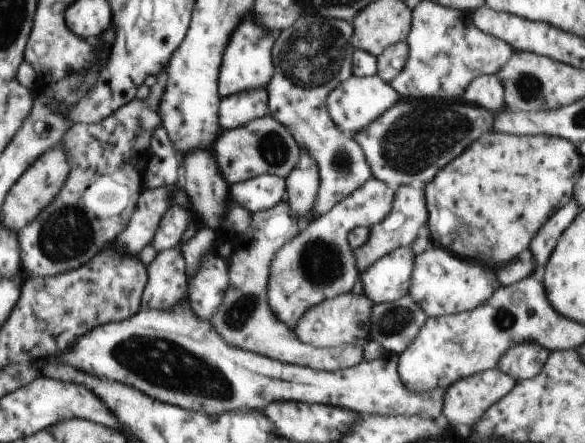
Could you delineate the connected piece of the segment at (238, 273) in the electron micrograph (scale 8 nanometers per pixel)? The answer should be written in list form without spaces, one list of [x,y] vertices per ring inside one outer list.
[[[287,200],[270,210],[251,214],[252,222],[245,234],[234,241],[232,258],[227,259],[229,285],[222,304],[210,324],[218,336],[240,350],[250,351],[283,363],[302,365],[323,371],[340,371],[352,368],[364,360],[360,346],[316,348],[298,340],[286,324],[280,322],[270,308],[267,295],[270,268],[276,252],[299,233],[298,216],[292,212]]]

